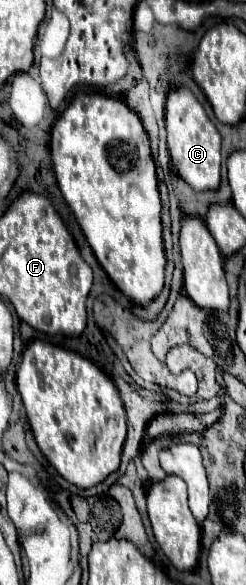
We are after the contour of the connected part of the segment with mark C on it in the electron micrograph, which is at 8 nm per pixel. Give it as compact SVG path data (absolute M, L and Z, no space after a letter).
M181 87L169 93L167 107L165 107L165 121L167 121L167 145L171 165L175 167L177 175L191 185L195 191L209 191L219 189L221 181L221 137L215 125L209 121L203 105L195 99L195 95Z

